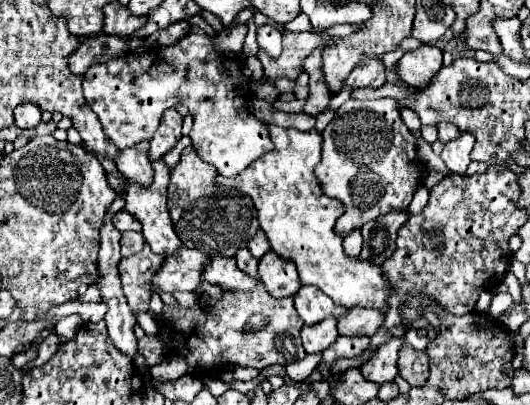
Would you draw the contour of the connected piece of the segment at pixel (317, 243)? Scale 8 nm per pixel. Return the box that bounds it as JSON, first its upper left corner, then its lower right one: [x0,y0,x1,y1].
[216,124,390,312]

